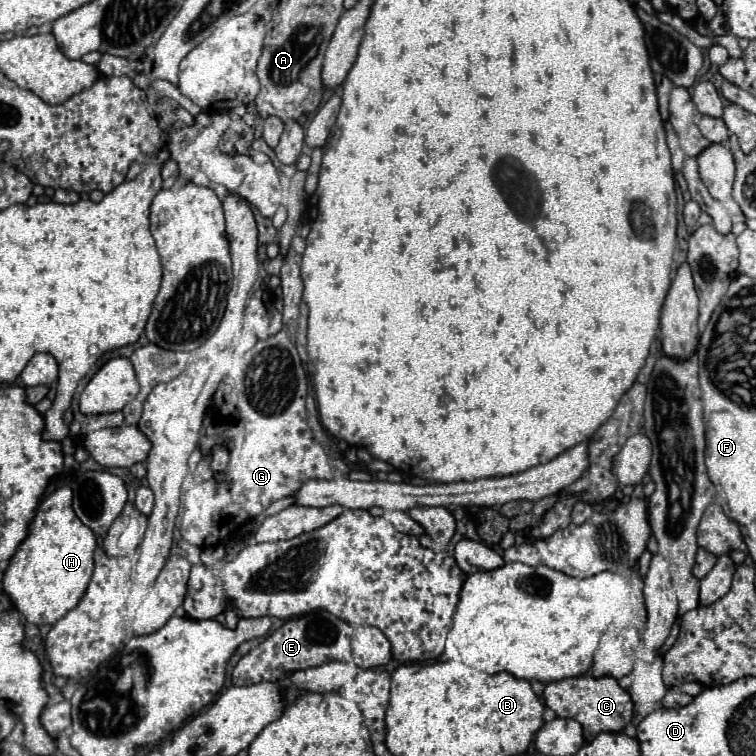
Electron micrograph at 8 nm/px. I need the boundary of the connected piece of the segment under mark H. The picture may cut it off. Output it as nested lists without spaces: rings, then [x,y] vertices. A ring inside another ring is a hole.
[[[68,486],[56,488],[42,500],[30,524],[28,538],[20,544],[4,572],[4,592],[12,596],[16,610],[26,622],[36,626],[54,624],[78,606],[94,570],[97,540],[88,526],[78,522],[72,507],[73,493]]]

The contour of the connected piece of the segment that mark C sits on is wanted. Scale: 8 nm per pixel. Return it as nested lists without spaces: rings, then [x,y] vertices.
[[[576,676],[566,678],[560,682],[550,682],[544,688],[544,702],[548,708],[556,712],[560,718],[574,718],[582,724],[586,740],[592,740],[600,732],[620,732],[624,730],[632,720],[634,706],[630,700],[630,694],[618,686],[618,680],[614,676]]]

